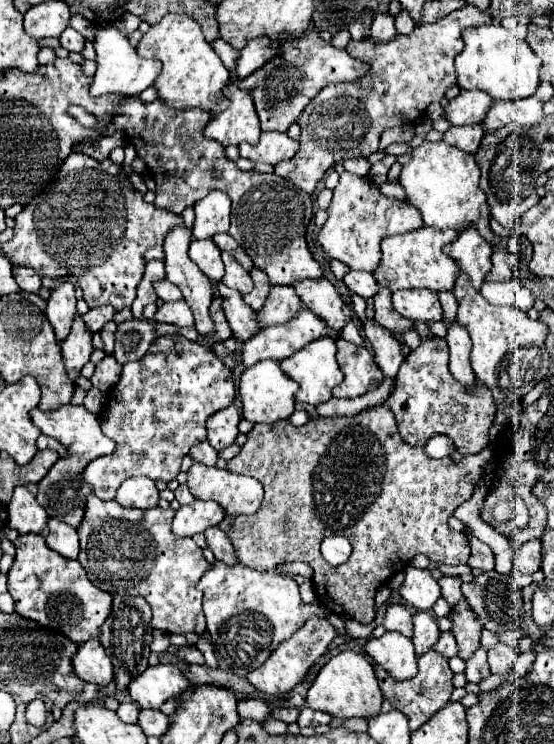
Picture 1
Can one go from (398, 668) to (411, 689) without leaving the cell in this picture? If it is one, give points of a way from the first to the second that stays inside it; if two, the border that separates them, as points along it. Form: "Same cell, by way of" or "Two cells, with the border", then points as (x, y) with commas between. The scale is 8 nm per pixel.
Two cells, with the border (373, 663), (381, 665), (381, 668), (384, 668), (391, 678), (405, 681), (412, 680), (417, 675), (418, 657)

